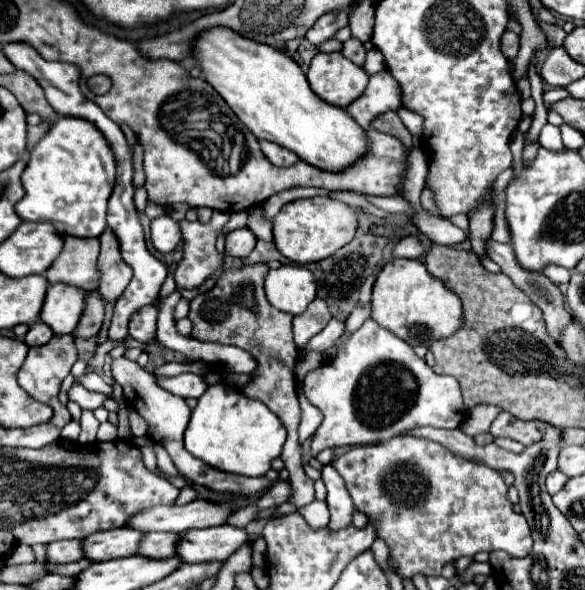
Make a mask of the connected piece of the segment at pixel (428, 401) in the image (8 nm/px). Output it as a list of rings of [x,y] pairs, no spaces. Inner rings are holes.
[[[367,319],[339,349],[337,357],[323,363],[319,369],[311,371],[303,381],[303,391],[307,399],[321,409],[323,423],[311,437],[311,451],[317,455],[323,449],[337,449],[345,445],[371,445],[387,441],[395,435],[407,433],[417,427],[437,427],[455,429],[465,417],[465,405],[461,399],[461,389],[457,379],[449,375],[437,375],[421,357],[415,355],[411,345],[395,337],[373,319]]]

